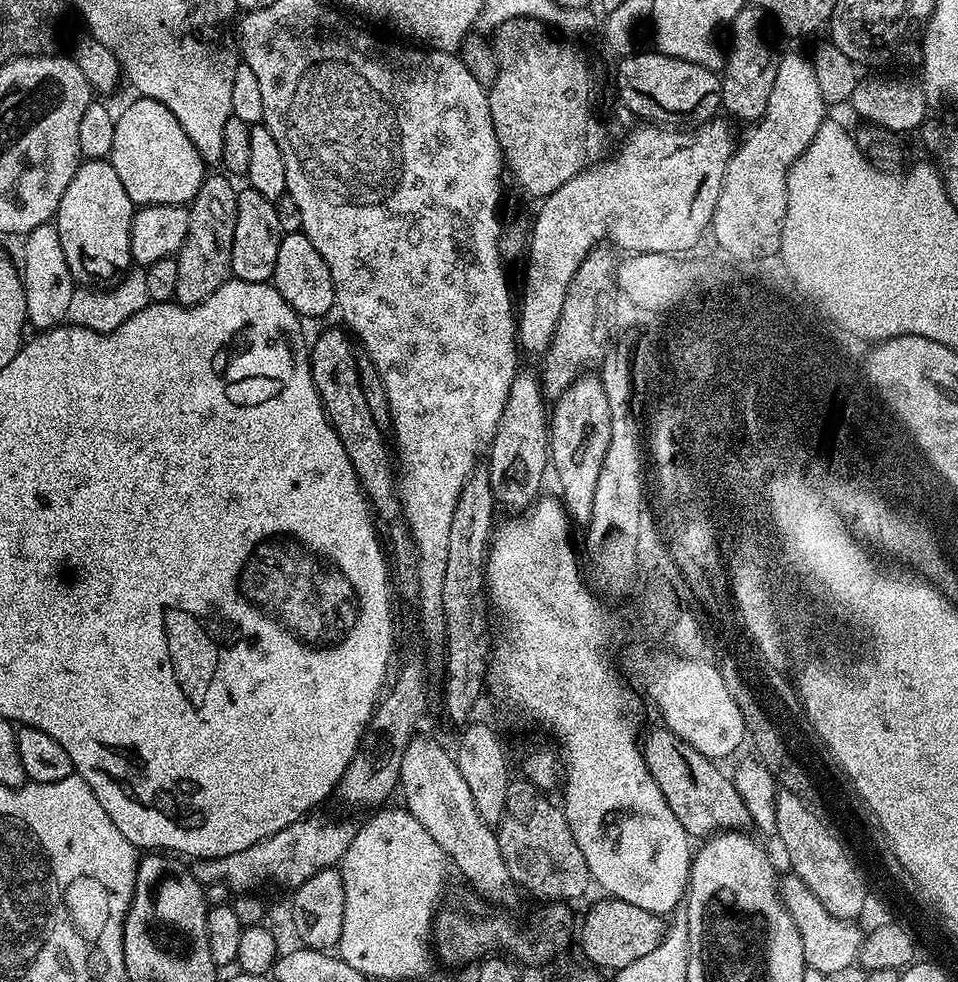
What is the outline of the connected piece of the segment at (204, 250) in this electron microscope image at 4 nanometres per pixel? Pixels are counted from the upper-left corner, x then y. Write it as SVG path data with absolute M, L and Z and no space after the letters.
M205 175L198 194L188 208L190 230L186 234L186 242L175 257L178 266L178 290L174 300L177 304L201 304L230 278L237 189L232 188L233 181L227 175L219 175Z

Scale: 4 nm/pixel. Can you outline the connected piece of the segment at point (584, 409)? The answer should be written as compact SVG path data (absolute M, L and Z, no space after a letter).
M579 375L550 408L550 464L554 472L556 468L556 476L560 479L562 503L568 509L569 517L581 526L592 519L594 492L598 476L602 474L606 450L610 450L612 433L605 381L588 375Z

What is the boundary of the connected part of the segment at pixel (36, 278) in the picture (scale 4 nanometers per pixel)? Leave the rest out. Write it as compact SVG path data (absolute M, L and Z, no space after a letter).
M49 222L30 230L23 237L24 264L22 279L26 294L27 323L33 329L59 328L67 321L67 310L74 289L70 266L66 266L66 254L62 254L62 238L58 238L55 223Z

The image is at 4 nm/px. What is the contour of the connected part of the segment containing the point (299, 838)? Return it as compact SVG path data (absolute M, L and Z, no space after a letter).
M312 814L278 830L278 834L270 834L266 838L254 842L254 846L246 846L246 850L238 850L238 854L226 854L222 858L213 860L196 860L191 865L191 870L199 884L224 883L236 894L251 893L259 884L268 884L271 880L276 884L285 884L288 890L295 890L320 871L335 869L343 860L356 829L357 825L351 824L348 820L319 820L316 814Z

